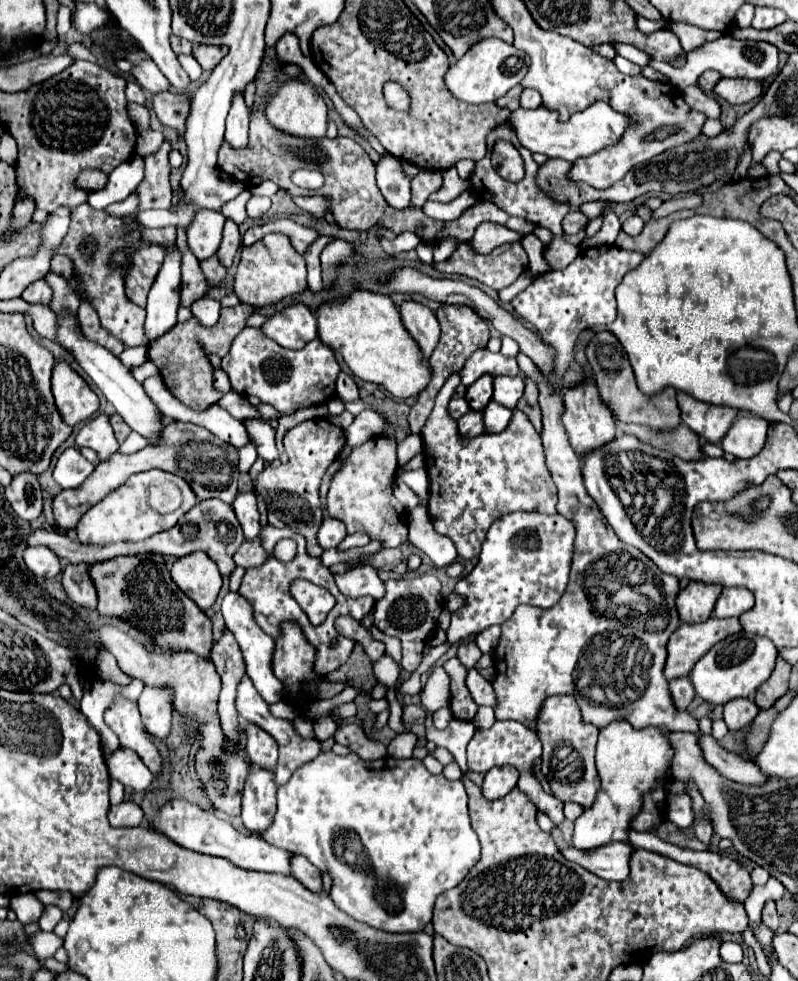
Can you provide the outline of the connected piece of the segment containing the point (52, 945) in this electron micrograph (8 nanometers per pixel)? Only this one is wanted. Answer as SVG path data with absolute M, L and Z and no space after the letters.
M36 932L36 936L32 936L28 942L32 942L32 948L38 960L54 958L56 950L64 944L64 940L54 932Z

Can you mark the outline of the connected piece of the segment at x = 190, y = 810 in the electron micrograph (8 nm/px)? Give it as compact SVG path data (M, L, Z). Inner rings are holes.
M174 800L174 804L168 804L160 810L160 814L152 820L150 824L154 830L166 834L170 840L176 844L200 852L200 854L210 854L210 856L220 856L230 860L232 864L246 868L246 870L258 870L258 872L280 872L280 874L290 874L290 858L292 852L276 848L268 844L260 836L244 836L236 832L228 822L216 818L210 812L200 810L196 804L190 804L186 800Z

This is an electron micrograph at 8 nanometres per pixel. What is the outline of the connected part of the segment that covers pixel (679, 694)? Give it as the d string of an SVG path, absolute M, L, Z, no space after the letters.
M688 676L678 678L678 680L670 680L670 694L672 694L672 702L676 706L678 712L684 712L686 706L692 702L694 698L694 688Z

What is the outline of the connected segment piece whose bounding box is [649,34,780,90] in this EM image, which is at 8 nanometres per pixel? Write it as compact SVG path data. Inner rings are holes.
M722 34L718 40L708 42L708 44L704 44L702 48L698 48L694 52L688 52L688 60L686 60L684 68L676 70L671 65L657 60L652 60L649 65L667 78L670 78L670 82L676 88L682 90L682 88L694 84L696 78L708 68L718 70L724 78L748 78L748 80L764 82L766 78L776 74L778 64L780 64L778 50L772 44L768 44L768 42L752 42L752 40L734 40L730 34Z

